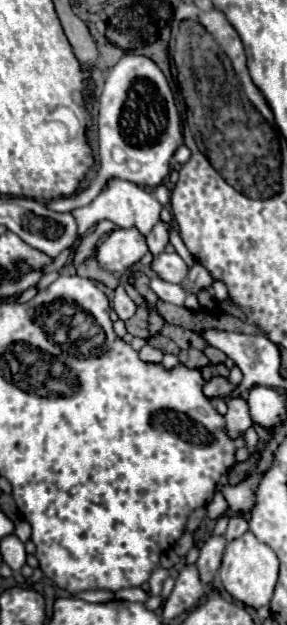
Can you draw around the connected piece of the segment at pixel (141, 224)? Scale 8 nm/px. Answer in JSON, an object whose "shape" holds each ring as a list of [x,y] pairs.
{"shape":[[[114,178],[114,180],[108,182],[108,186],[106,186],[86,208],[76,208],[76,210],[72,210],[70,214],[72,214],[72,216],[76,218],[76,222],[78,222],[78,232],[80,232],[80,236],[84,236],[96,222],[100,222],[100,220],[104,220],[104,218],[112,220],[112,222],[114,222],[116,226],[120,226],[120,228],[138,228],[138,232],[146,236],[146,234],[154,228],[154,224],[160,220],[160,210],[162,210],[162,206],[160,206],[160,202],[152,196],[152,192],[148,192],[148,190],[144,190],[144,188],[140,188],[140,186],[132,184],[132,182]]]}

